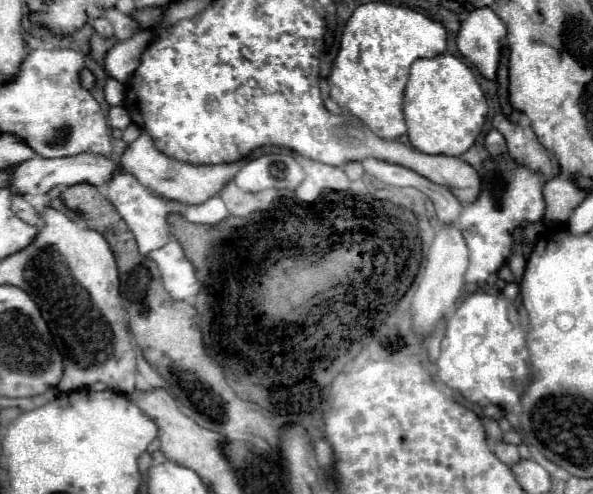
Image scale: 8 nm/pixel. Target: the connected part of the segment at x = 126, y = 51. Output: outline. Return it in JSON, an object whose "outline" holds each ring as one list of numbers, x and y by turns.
{"outline":[[150,36,130,38,116,42,104,56,104,70,110,78,118,82,128,82,130,74,134,72,134,66,138,66,138,54,146,48,146,40,150,42]]}

